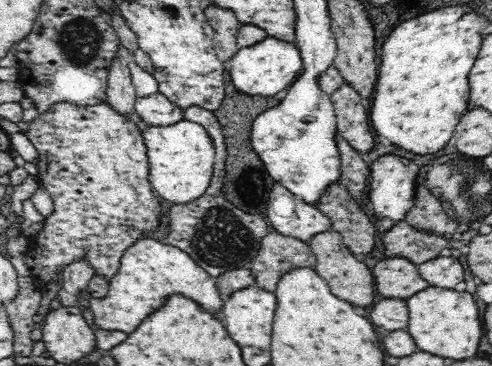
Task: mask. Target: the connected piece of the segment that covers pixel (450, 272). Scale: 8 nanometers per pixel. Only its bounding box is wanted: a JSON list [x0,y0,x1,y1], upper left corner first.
[419,257,463,289]

